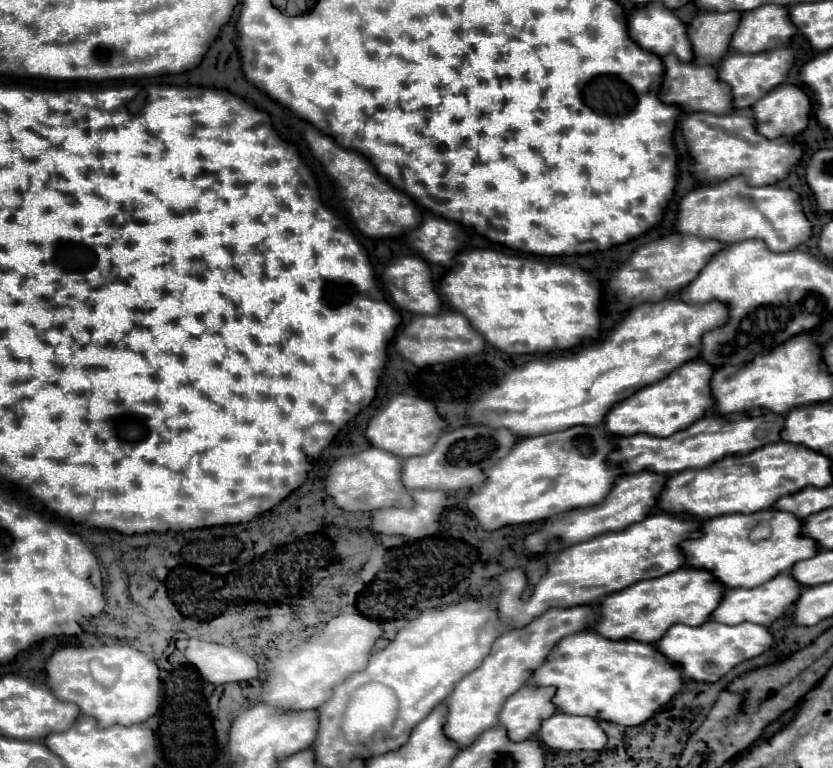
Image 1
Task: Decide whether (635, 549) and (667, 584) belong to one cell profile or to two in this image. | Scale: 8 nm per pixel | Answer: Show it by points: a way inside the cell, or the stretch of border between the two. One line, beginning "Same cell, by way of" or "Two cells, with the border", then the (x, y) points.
Two cells, with the border (605, 597), (616, 593), (616, 591), (623, 591), (626, 587), (630, 587), (630, 585), (638, 581), (662, 577), (662, 575), (673, 573), (687, 566)

